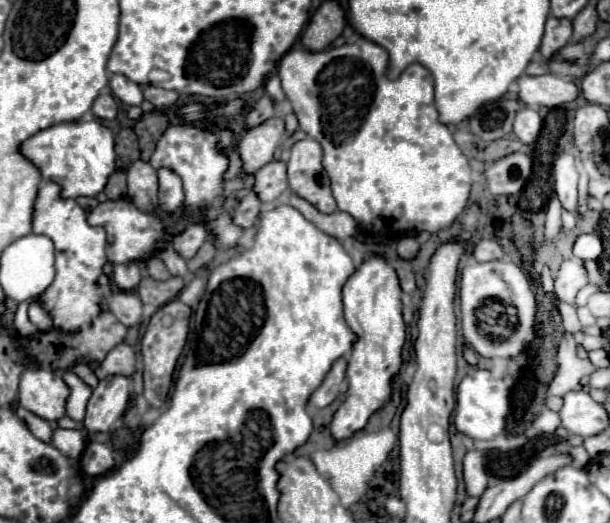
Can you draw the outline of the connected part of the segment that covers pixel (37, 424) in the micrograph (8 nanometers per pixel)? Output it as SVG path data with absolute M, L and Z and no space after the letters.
M22 406L16 408L16 414L18 414L20 420L24 420L24 422L28 424L30 432L32 432L36 438L40 438L42 442L52 442L52 428L50 428L50 424L48 424L46 420L42 420L42 418L38 418L36 414L24 410Z

